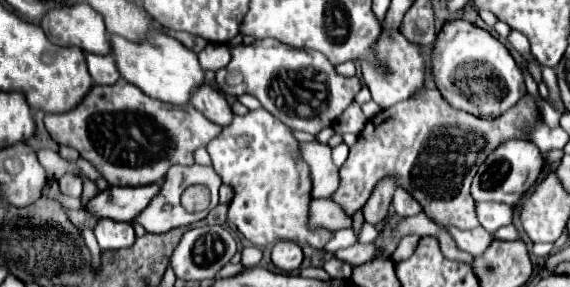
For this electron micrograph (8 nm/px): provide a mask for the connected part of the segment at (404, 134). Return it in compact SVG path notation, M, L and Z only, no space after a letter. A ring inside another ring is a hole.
M420 88L408 100L378 112L368 120L360 132L358 142L350 148L350 156L340 168L340 188L332 196L350 216L360 210L372 186L388 174L398 176L398 186L406 188L438 224L452 224L462 230L480 226L476 218L476 204L470 196L470 184L492 150L506 140L530 140L524 126L534 126L540 110L530 94L526 94L514 108L498 118L476 118L454 110L438 90Z

